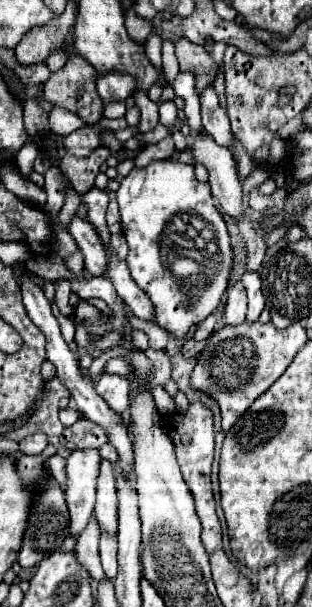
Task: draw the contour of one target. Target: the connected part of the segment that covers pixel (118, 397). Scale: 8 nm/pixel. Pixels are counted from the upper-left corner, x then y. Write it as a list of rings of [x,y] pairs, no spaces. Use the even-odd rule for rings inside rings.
[[[102,374],[96,380],[96,390],[112,410],[118,410],[120,414],[126,412],[126,408],[130,404],[128,402],[130,400],[130,382],[124,376]]]

